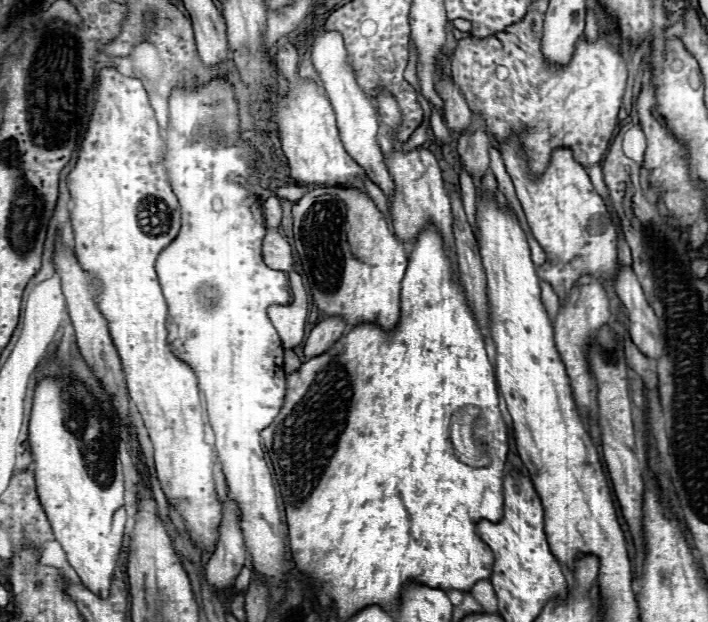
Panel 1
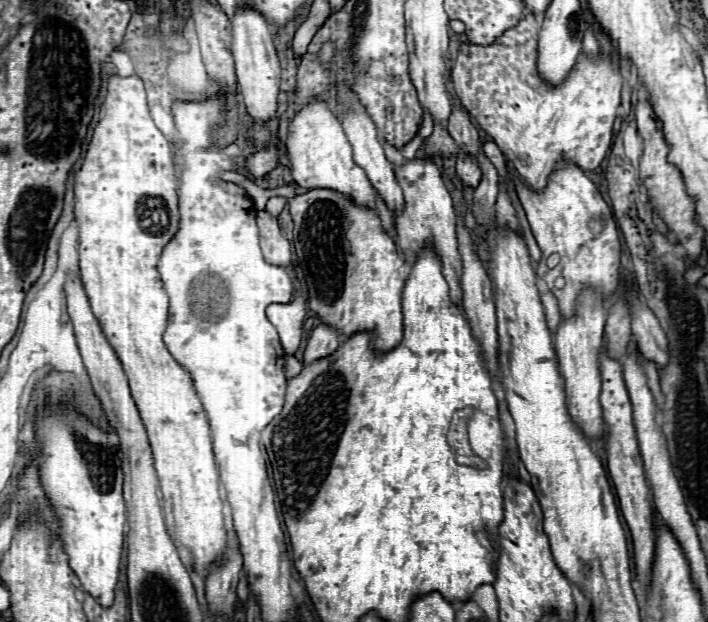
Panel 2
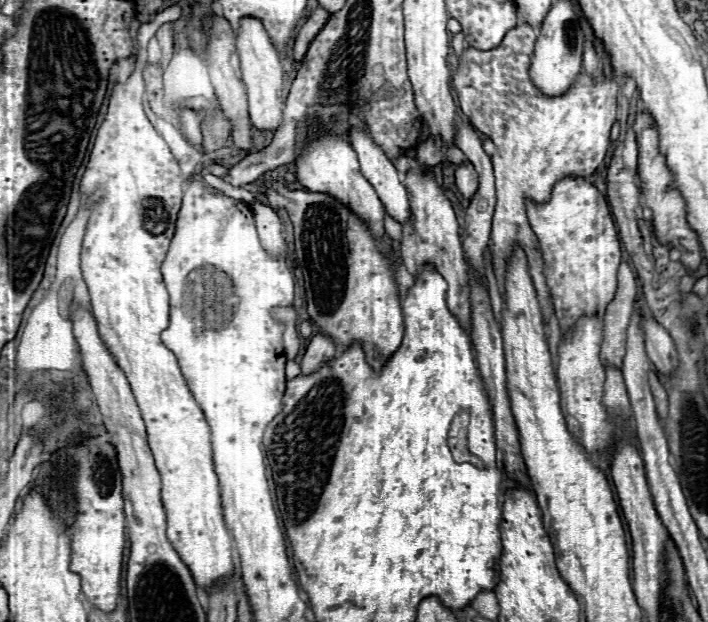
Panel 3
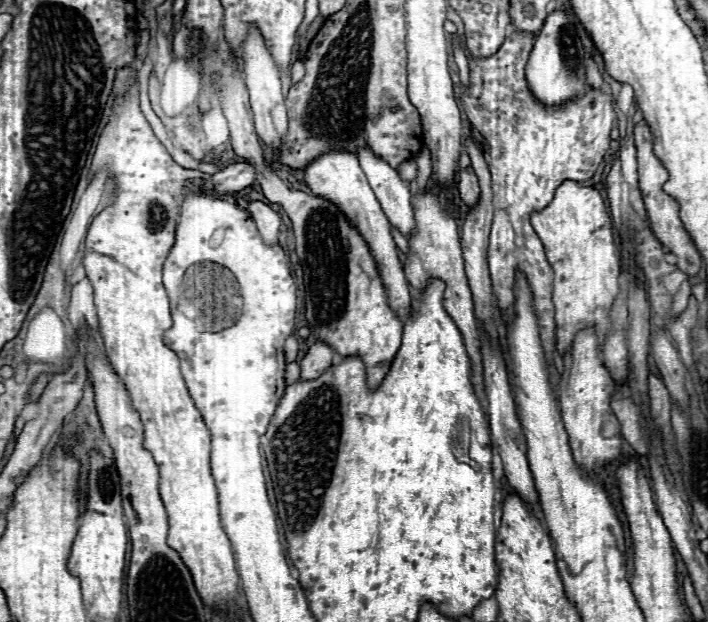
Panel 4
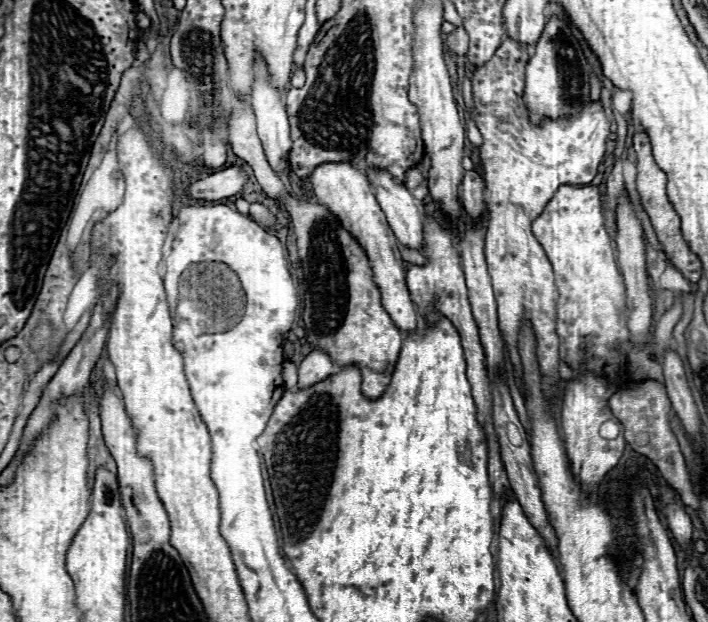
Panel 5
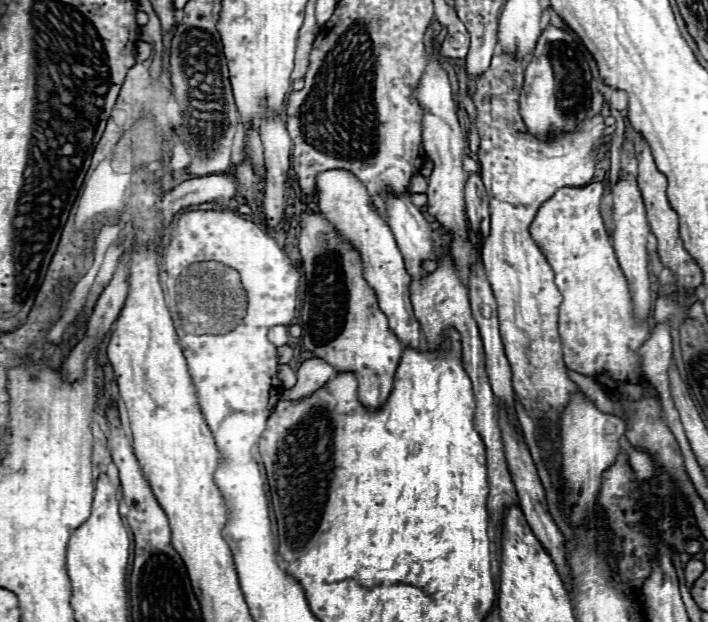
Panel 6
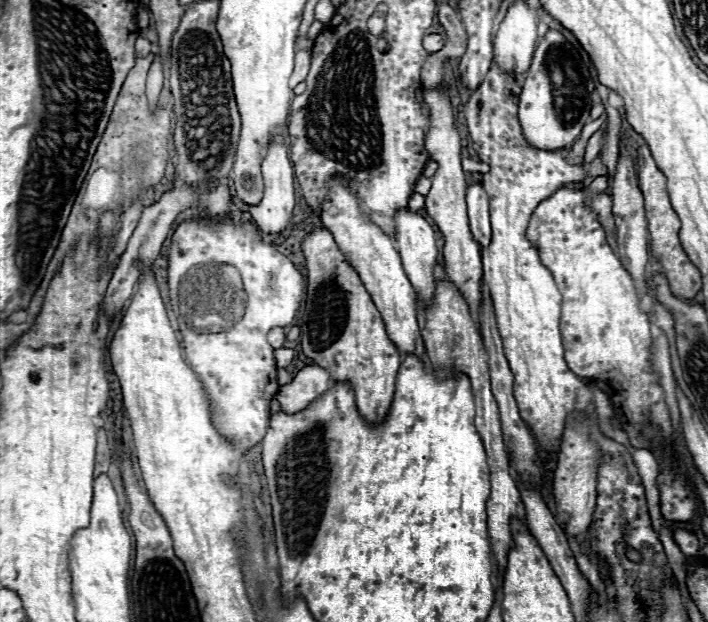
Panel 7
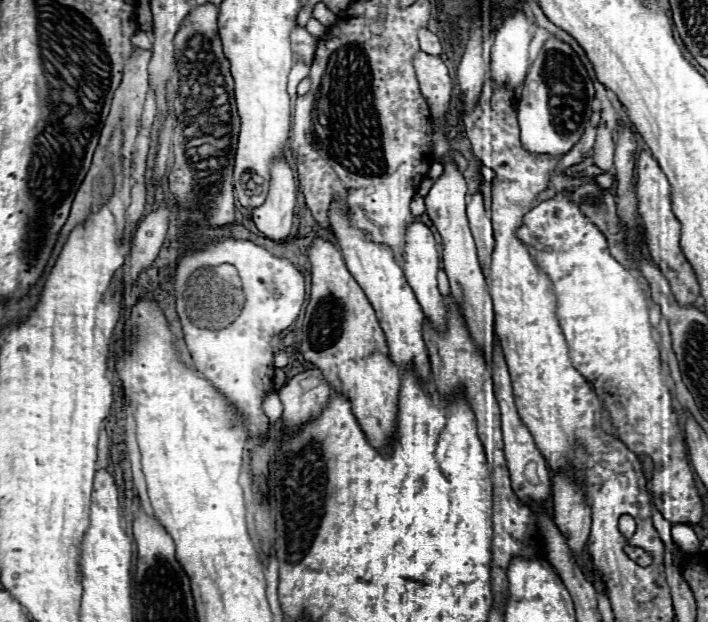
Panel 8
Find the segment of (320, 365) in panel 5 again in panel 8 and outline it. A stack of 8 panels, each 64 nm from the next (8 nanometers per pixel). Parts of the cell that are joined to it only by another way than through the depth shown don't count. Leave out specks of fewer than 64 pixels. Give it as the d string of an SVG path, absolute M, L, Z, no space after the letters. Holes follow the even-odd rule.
M312 368L296 374L286 386L278 388L278 396L284 404L284 424L288 428L296 428L320 414L330 396L330 386L326 384L322 372Z

